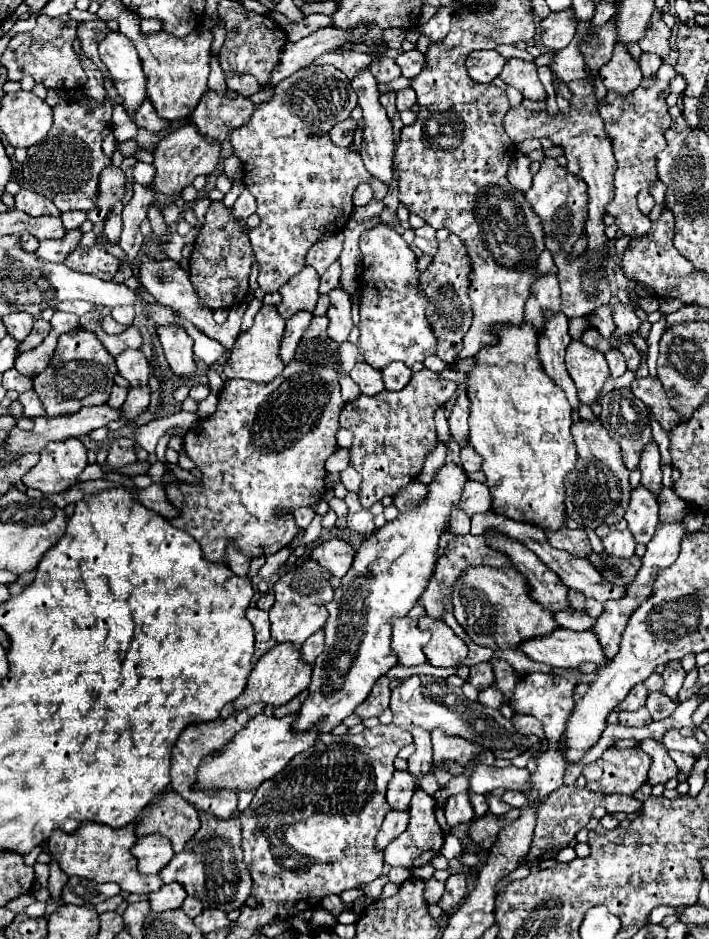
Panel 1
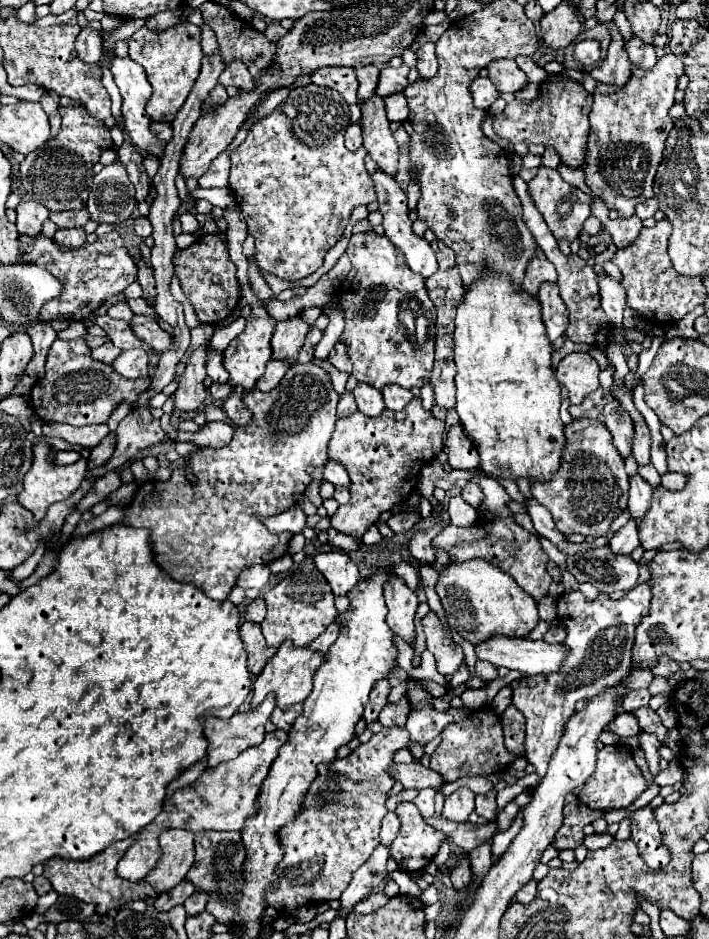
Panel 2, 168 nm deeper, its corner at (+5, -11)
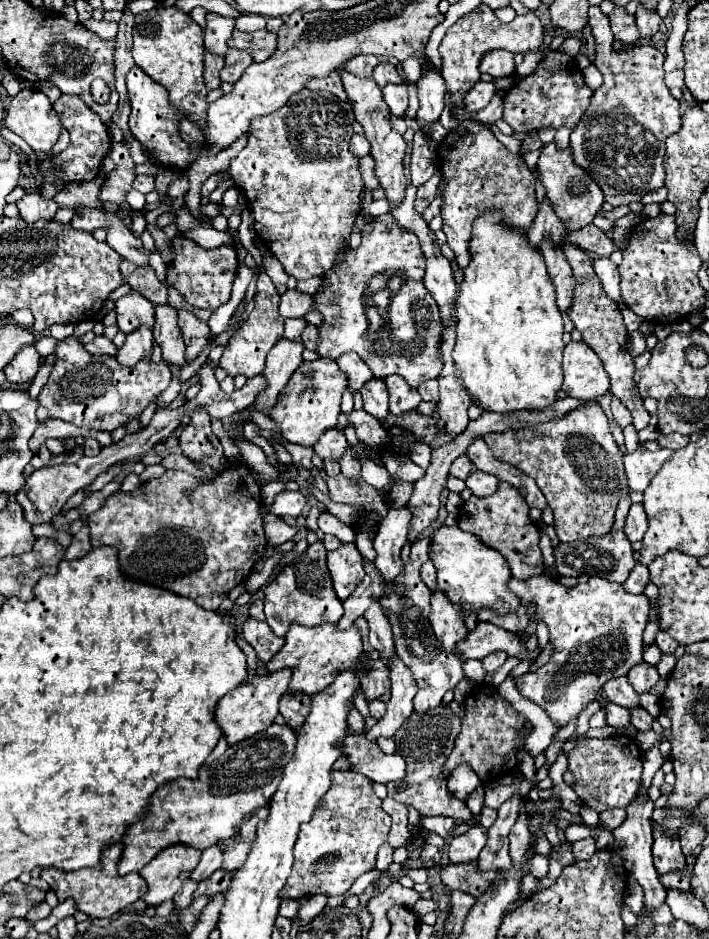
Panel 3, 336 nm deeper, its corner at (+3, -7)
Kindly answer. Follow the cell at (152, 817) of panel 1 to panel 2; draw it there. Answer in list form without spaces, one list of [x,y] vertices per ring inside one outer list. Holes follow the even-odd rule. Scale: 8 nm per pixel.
[[[170,829],[160,835],[160,847],[162,857],[144,879],[158,895],[176,887],[194,865],[194,833]]]

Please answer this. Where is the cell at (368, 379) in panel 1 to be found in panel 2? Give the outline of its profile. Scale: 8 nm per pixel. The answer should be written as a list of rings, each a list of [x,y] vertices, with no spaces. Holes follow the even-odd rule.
[[[358,383],[354,389],[354,397],[358,403],[358,409],[370,417],[380,415],[385,409],[383,395],[380,390],[366,383]]]

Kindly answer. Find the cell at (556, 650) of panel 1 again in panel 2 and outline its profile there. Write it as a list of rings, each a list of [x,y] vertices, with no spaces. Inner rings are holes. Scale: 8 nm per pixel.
[[[488,637],[474,647],[480,661],[488,661],[496,667],[516,669],[524,675],[552,673],[560,669],[568,649],[564,645],[548,645],[544,641],[516,639],[516,637]]]

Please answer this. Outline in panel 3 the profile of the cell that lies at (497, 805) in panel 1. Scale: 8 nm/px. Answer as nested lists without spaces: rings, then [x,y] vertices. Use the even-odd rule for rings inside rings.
[[[480,785],[478,789],[474,789],[474,793],[470,793],[466,805],[468,805],[468,809],[470,809],[474,815],[480,813],[480,809],[484,807],[484,787],[482,787],[482,785]]]

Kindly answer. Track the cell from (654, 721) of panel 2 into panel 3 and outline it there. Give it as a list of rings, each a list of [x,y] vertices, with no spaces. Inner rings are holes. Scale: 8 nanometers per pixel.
[[[622,677],[622,679],[612,679],[608,685],[606,685],[606,697],[610,701],[614,701],[616,705],[622,705],[626,709],[638,709],[640,707],[640,699],[638,699],[638,693],[630,687],[628,679]]]

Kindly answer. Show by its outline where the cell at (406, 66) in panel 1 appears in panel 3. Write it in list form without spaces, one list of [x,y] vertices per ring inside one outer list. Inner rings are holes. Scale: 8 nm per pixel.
[[[388,61],[378,63],[376,69],[374,69],[374,73],[372,73],[372,77],[374,77],[374,81],[378,83],[380,89],[386,87],[388,83],[402,83],[402,77],[398,75],[396,67],[392,63],[388,63]]]

